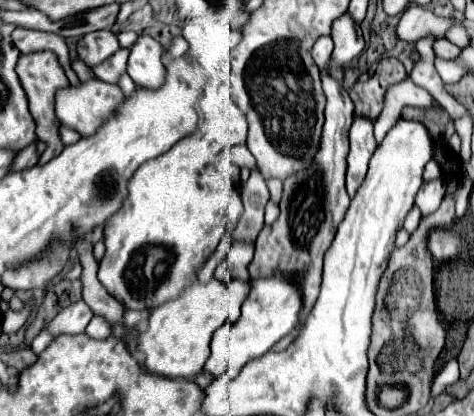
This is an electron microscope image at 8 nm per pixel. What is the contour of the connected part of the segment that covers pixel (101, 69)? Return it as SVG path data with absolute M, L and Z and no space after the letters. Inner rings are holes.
M119 48L109 60L97 64L93 68L95 76L99 80L105 80L105 82L111 82L115 84L119 80L121 74L125 74L125 66L127 66L127 58L129 58L129 50L127 48Z

